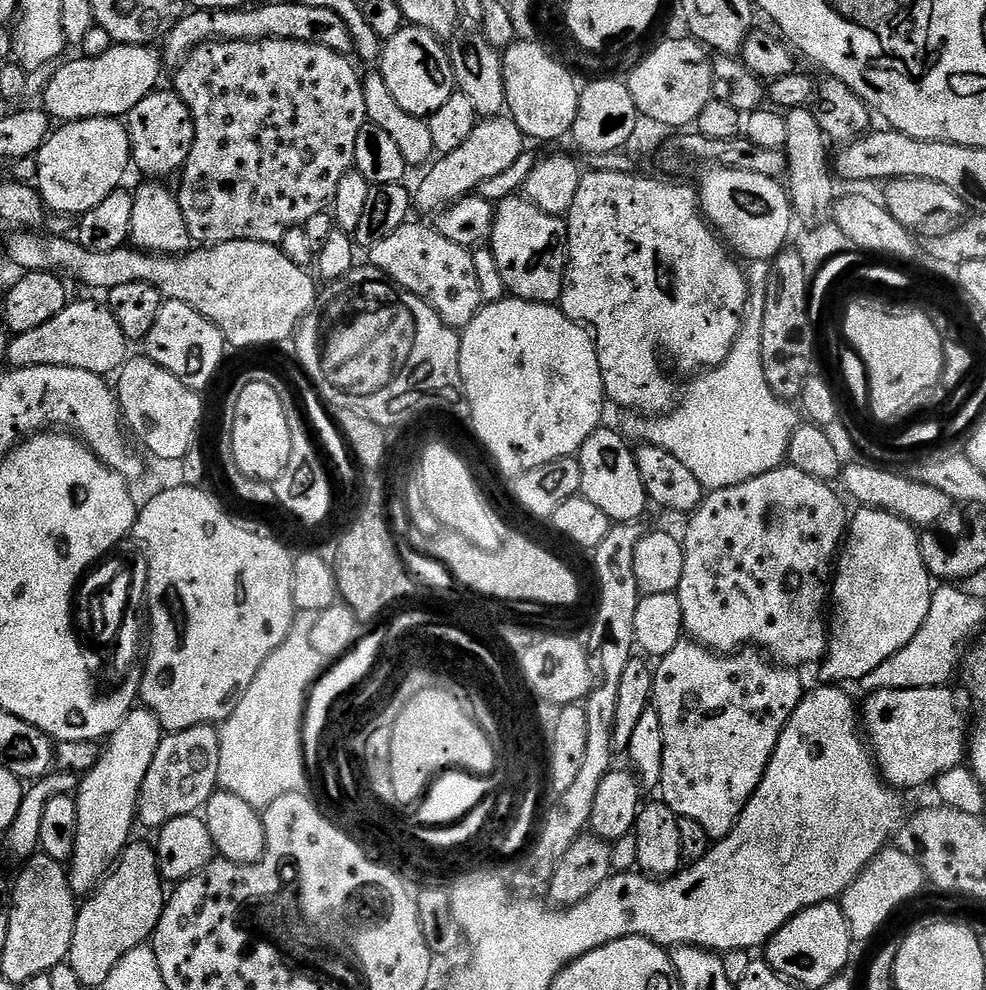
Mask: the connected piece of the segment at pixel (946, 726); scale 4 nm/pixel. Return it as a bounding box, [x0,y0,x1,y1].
[862,687,970,790]

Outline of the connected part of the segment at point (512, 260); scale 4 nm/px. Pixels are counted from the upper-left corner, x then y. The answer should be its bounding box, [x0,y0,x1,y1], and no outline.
[490,195,568,304]

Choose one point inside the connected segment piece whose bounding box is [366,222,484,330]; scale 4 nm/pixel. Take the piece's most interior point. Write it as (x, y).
(420, 259)

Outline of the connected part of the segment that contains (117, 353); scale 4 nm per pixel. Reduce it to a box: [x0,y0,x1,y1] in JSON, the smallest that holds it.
[8,299,130,378]

